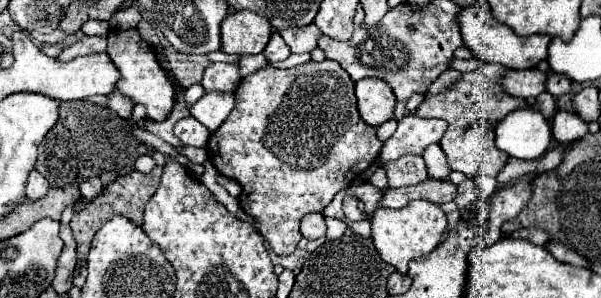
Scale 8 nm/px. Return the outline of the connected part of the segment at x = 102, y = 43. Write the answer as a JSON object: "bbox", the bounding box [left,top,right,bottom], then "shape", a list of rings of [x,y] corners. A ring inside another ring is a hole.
{"bbox":[59,37,107,61],"shape":[[[83,37],[71,47],[65,47],[65,51],[59,55],[61,61],[75,59],[77,55],[89,55],[89,53],[101,53],[107,49],[107,37]]]}

